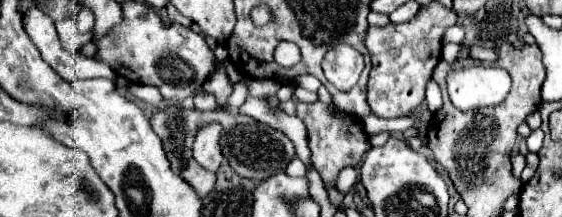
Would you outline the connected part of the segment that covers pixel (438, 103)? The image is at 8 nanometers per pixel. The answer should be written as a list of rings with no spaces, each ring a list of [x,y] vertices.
[[[431,80],[431,82],[429,82],[429,88],[427,88],[427,108],[429,108],[431,112],[437,112],[437,110],[441,110],[441,106],[443,106],[441,90],[439,90],[437,82]]]

